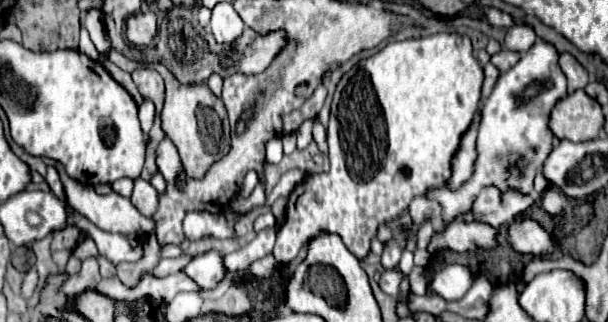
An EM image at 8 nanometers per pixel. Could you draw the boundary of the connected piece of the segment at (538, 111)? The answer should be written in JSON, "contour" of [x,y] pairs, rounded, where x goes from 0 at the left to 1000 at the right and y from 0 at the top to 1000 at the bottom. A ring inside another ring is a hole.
{"contour":[[[883,127],[867,165],[860,165],[857,189],[837,220],[821,233],[821,252],[798,314],[791,345],[791,388],[785,425],[785,506],[778,550],[762,568],[752,593],[738,587],[706,587],[702,612],[715,618],[729,643],[725,705],[735,705],[758,655],[771,655],[771,630],[785,612],[785,593],[798,575],[817,581],[844,581],[863,599],[877,599],[877,550],[890,525],[890,506],[906,469],[906,407],[900,394],[903,345],[910,326],[933,295],[933,245],[919,208],[919,158],[900,134]],[[877,264],[883,270],[883,295],[873,307],[860,307],[863,276]]]}

